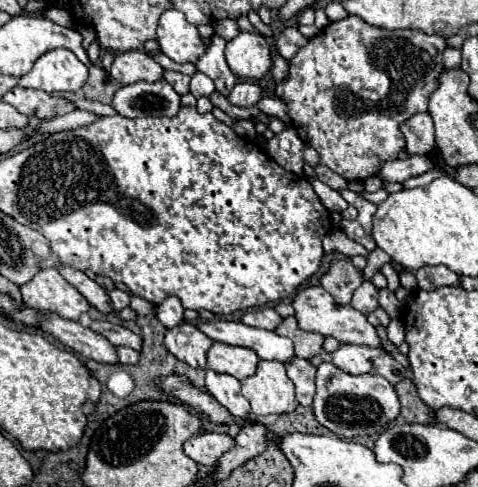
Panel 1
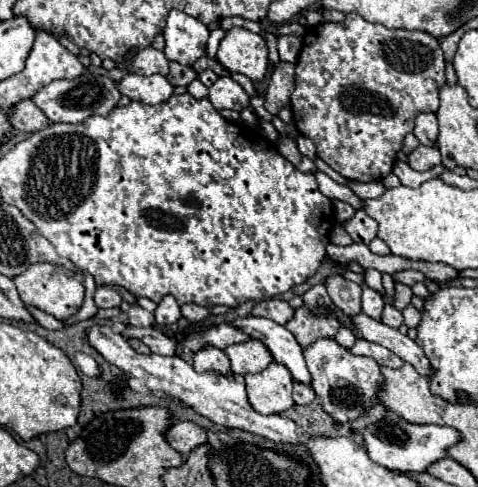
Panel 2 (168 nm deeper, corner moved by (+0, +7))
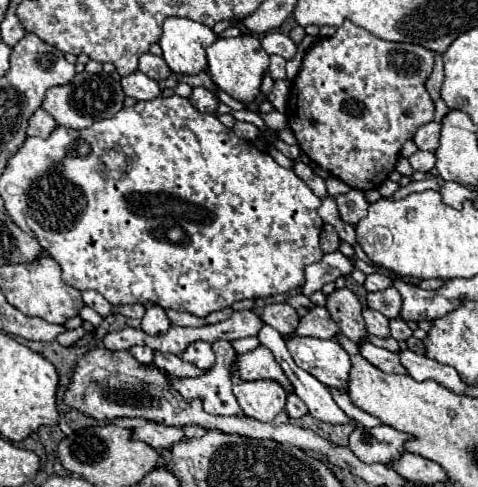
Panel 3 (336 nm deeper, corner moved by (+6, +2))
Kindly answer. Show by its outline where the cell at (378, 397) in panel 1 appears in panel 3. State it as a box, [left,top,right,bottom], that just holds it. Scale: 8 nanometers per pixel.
[285,336,351,392]

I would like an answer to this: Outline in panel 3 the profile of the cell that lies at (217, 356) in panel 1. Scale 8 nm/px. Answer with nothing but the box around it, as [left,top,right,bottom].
[233,346,291,392]

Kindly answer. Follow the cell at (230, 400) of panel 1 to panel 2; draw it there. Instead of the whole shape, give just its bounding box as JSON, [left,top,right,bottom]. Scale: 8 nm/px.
[193,345,231,373]

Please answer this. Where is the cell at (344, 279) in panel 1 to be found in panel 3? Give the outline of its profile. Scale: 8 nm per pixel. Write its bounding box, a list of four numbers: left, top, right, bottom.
[325,288,365,344]

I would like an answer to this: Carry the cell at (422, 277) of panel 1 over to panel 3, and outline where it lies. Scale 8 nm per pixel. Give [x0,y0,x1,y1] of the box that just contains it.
[363,272,393,292]

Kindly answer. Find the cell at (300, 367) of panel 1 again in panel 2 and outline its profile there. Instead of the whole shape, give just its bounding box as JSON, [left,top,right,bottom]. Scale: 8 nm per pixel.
[293,383,315,405]

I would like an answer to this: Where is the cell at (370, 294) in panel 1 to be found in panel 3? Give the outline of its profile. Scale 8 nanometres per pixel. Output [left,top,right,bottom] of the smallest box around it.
[363,306,389,338]

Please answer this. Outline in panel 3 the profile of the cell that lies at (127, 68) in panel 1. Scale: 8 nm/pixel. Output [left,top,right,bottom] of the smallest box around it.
[139,52,171,82]

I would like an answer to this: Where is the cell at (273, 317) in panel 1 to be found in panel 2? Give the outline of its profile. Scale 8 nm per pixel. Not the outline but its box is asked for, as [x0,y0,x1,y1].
[253,299,295,325]

